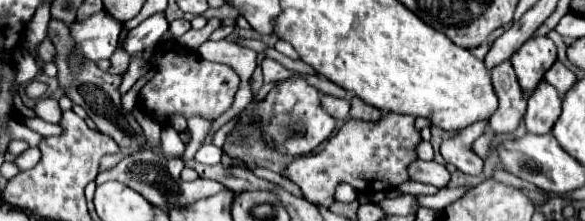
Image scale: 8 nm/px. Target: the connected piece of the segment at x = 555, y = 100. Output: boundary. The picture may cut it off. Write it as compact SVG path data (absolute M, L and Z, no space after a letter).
M542 79L538 83L538 89L534 89L534 93L528 97L528 111L524 117L528 133L550 133L560 115L560 105L562 99L558 91L546 79Z

